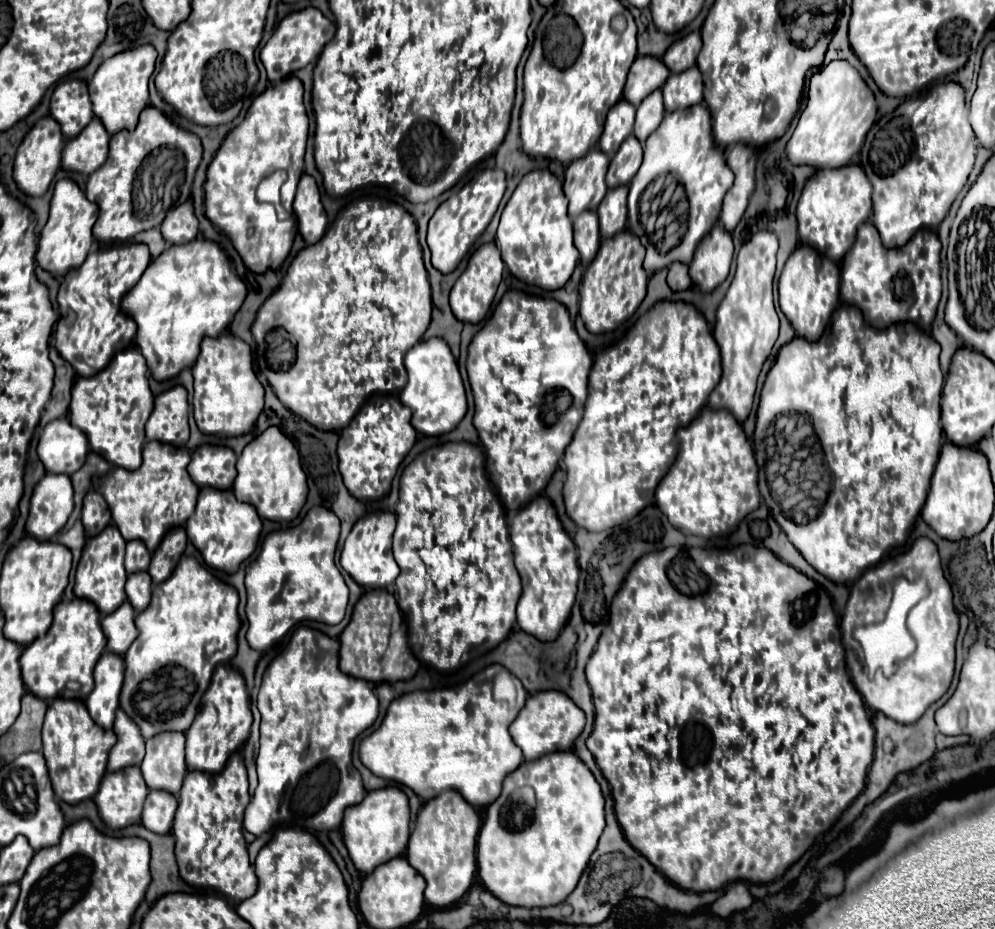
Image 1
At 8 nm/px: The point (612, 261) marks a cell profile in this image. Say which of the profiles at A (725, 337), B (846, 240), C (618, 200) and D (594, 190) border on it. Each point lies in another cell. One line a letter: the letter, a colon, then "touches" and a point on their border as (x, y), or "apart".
A: apart
B: apart
C: touches (613, 235)
D: apart

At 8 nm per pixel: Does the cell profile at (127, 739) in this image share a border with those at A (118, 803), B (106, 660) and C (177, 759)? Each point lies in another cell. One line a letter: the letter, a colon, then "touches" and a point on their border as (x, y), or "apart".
A: touches (123, 768)
B: touches (114, 717)
C: touches (144, 752)

